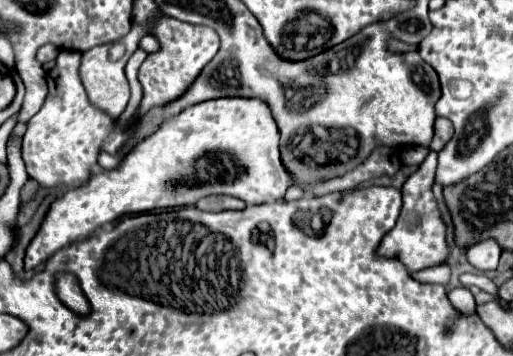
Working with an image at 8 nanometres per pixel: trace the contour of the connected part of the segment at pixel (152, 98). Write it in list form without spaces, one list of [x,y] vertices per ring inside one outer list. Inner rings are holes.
[[[172,19],[158,21],[156,35],[158,35],[162,49],[158,53],[150,53],[138,69],[138,81],[144,89],[144,97],[137,111],[140,115],[146,114],[146,111],[154,105],[173,101],[173,96],[185,93],[204,69],[204,65],[216,55],[216,47],[220,45],[216,31],[212,31],[210,27],[188,25],[188,23],[180,23]]]

